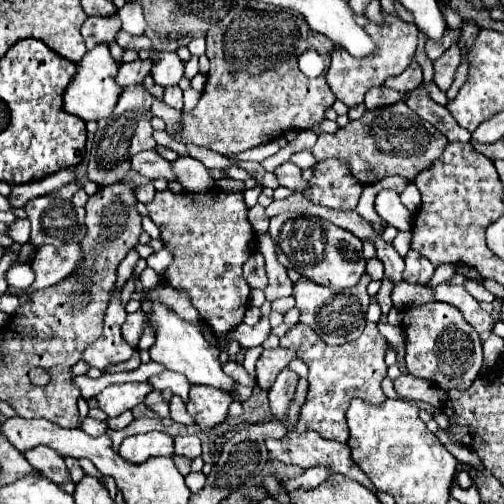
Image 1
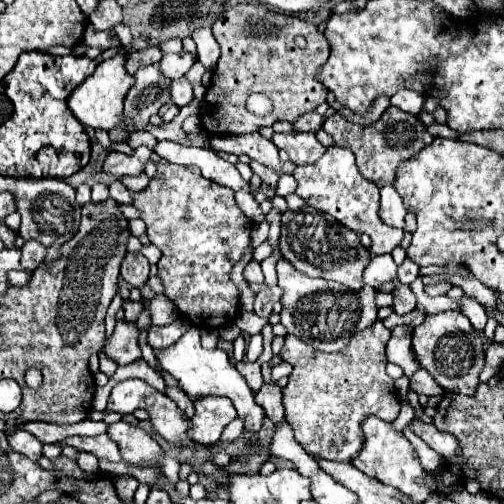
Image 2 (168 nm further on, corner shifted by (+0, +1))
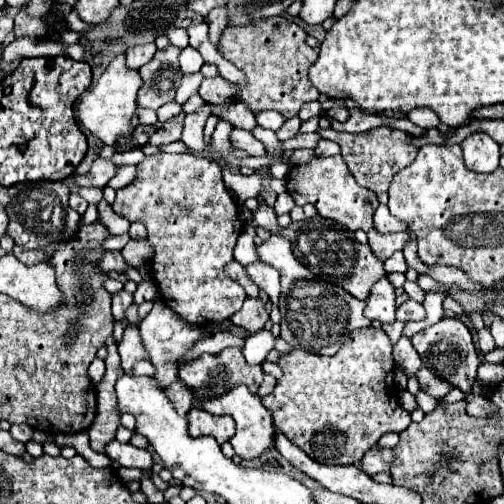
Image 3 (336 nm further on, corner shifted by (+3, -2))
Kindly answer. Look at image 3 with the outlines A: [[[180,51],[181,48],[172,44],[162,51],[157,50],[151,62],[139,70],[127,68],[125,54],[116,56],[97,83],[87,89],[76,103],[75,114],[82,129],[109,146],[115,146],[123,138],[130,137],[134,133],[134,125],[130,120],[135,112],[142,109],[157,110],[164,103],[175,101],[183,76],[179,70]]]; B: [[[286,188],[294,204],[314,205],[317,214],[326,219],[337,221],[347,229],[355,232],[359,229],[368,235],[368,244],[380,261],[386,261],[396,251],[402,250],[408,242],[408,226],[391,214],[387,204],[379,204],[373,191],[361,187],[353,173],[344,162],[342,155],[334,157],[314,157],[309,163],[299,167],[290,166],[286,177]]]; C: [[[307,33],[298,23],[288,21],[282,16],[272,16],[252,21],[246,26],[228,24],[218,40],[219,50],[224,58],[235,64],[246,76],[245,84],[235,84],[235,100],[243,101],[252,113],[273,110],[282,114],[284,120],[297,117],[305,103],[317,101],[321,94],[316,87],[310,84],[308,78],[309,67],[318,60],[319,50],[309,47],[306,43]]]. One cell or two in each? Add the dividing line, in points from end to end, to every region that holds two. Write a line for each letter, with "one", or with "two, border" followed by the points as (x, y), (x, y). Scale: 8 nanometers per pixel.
A: two, border (139, 70), (138, 74), (142, 83), (136, 94), (135, 111)
B: two, border (379, 204), (372, 216), (373, 226), (382, 233), (406, 232)
C: one

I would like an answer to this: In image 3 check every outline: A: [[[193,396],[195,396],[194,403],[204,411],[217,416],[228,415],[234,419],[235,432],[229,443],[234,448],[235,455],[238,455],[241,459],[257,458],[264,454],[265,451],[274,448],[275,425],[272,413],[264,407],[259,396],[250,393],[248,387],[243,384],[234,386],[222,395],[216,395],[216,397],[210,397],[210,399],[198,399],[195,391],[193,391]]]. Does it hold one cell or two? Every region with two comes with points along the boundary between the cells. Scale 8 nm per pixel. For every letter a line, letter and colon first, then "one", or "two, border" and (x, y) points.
A: one

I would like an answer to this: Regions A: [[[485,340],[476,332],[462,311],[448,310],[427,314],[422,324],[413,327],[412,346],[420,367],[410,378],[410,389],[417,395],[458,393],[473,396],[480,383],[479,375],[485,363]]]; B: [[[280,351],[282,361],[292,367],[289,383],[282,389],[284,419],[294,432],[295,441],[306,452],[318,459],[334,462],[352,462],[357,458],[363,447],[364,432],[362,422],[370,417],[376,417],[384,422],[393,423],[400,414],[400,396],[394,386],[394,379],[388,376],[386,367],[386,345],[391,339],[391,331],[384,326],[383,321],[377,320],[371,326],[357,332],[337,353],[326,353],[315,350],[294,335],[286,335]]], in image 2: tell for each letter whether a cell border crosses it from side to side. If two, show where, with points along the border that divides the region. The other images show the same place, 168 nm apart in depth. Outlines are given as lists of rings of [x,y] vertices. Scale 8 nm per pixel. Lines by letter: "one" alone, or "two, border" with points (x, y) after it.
A: two, border (420, 367), (426, 369), (445, 391)
B: one

